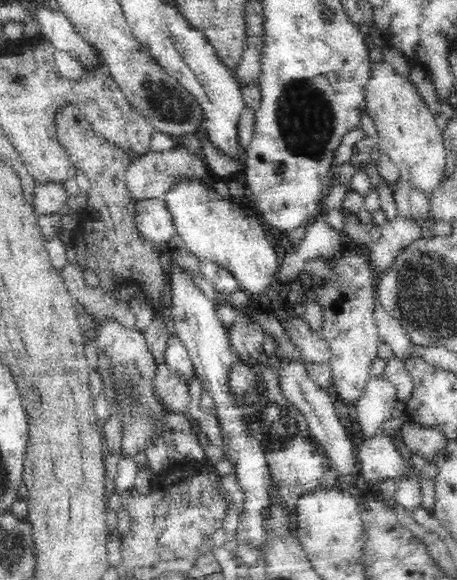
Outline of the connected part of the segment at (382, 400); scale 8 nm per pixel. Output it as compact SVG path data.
M371 376L366 382L360 397L351 406L353 419L360 423L364 439L383 438L380 427L388 421L394 413L396 401L396 388L390 381L381 376Z

